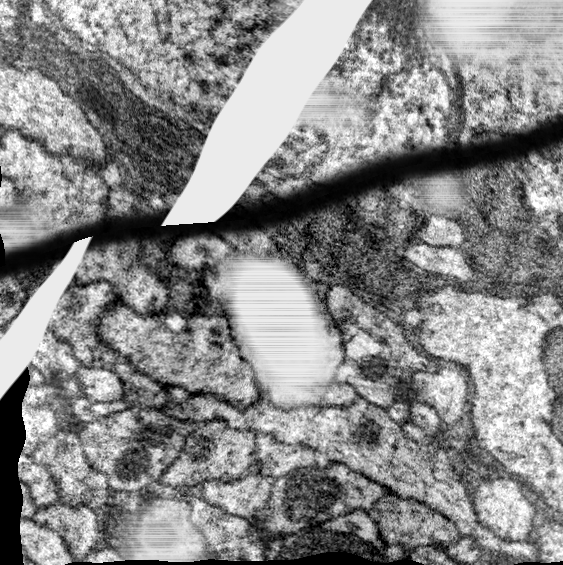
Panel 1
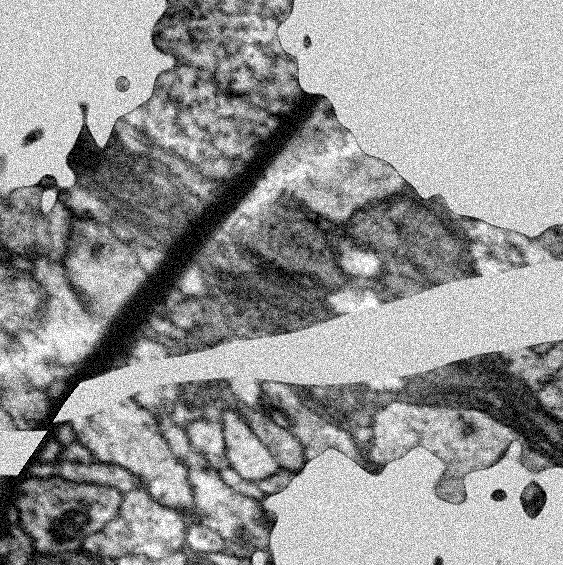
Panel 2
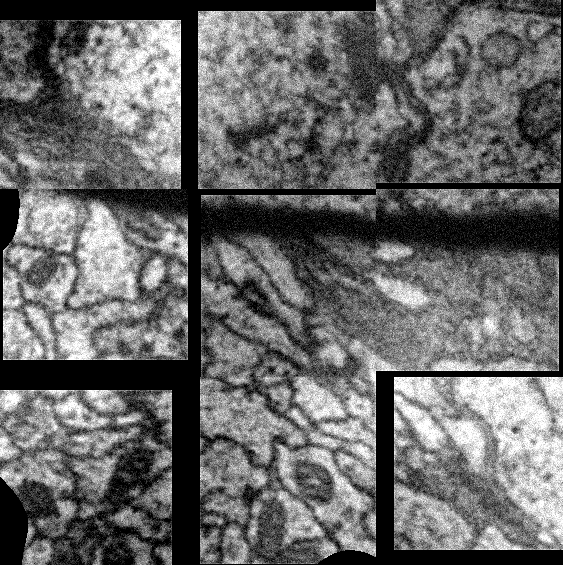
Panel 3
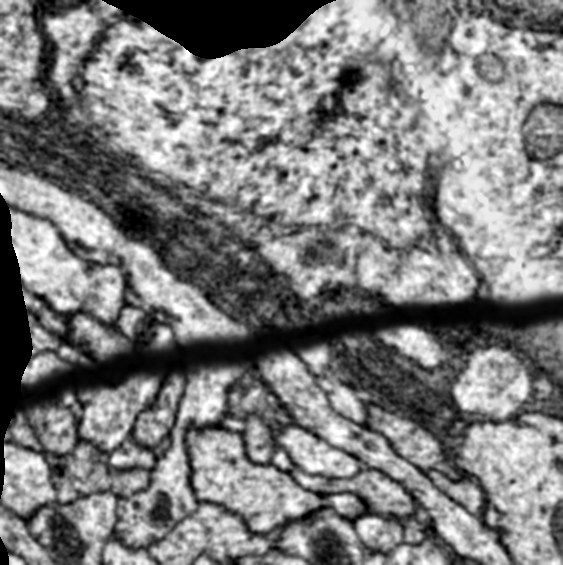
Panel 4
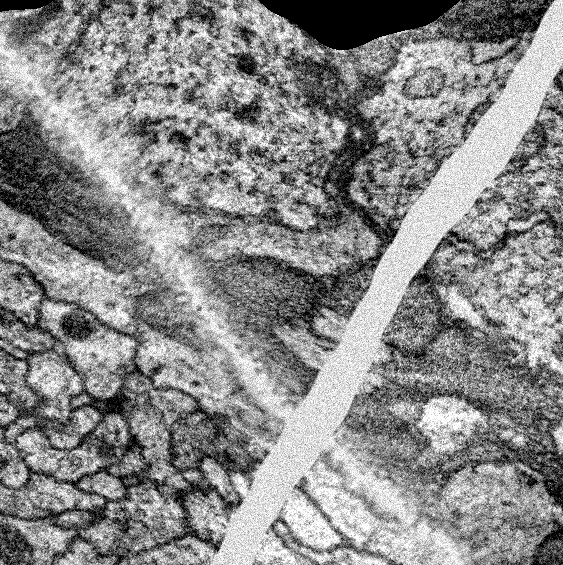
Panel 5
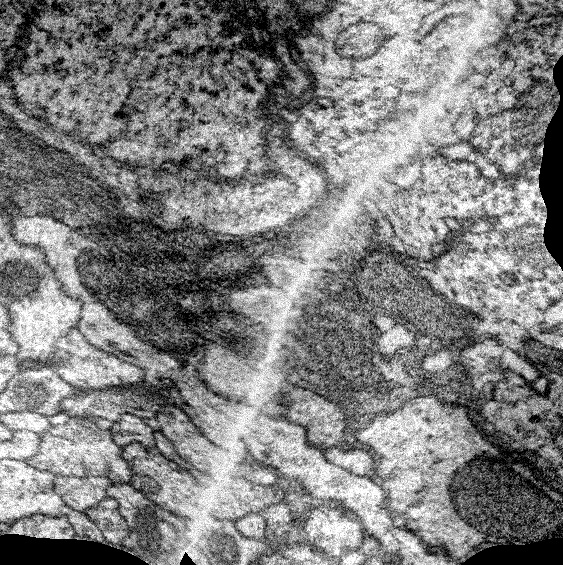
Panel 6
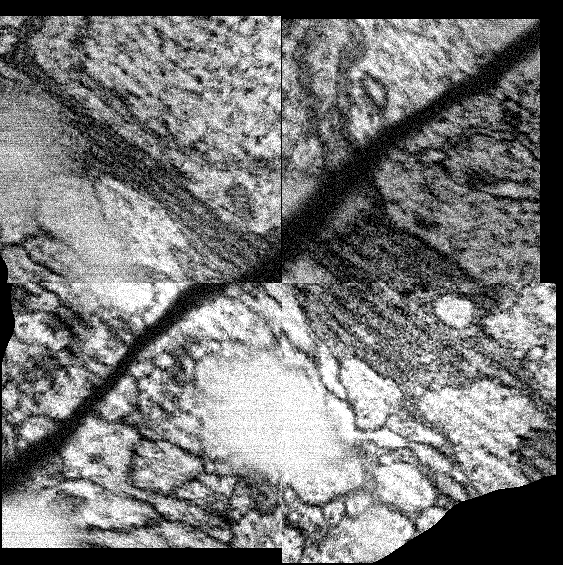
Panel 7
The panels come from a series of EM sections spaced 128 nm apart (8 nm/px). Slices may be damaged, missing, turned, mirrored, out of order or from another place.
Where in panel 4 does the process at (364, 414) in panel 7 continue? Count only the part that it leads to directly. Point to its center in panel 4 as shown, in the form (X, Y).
(413, 443)

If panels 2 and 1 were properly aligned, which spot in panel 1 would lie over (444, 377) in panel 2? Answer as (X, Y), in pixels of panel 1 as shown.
(503, 265)

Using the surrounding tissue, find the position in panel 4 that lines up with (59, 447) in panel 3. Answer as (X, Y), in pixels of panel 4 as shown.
(100, 500)

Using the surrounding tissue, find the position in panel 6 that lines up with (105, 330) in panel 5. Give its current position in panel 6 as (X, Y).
(43, 283)

